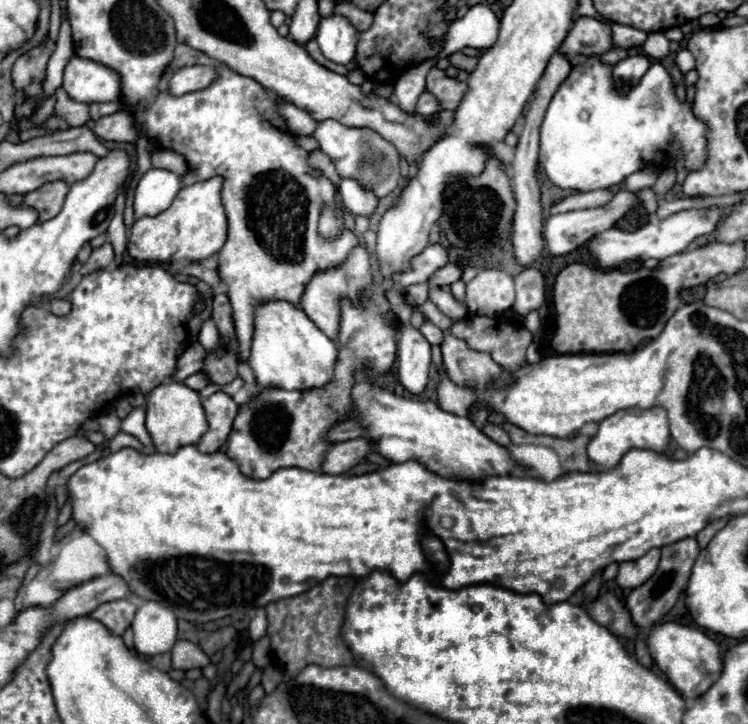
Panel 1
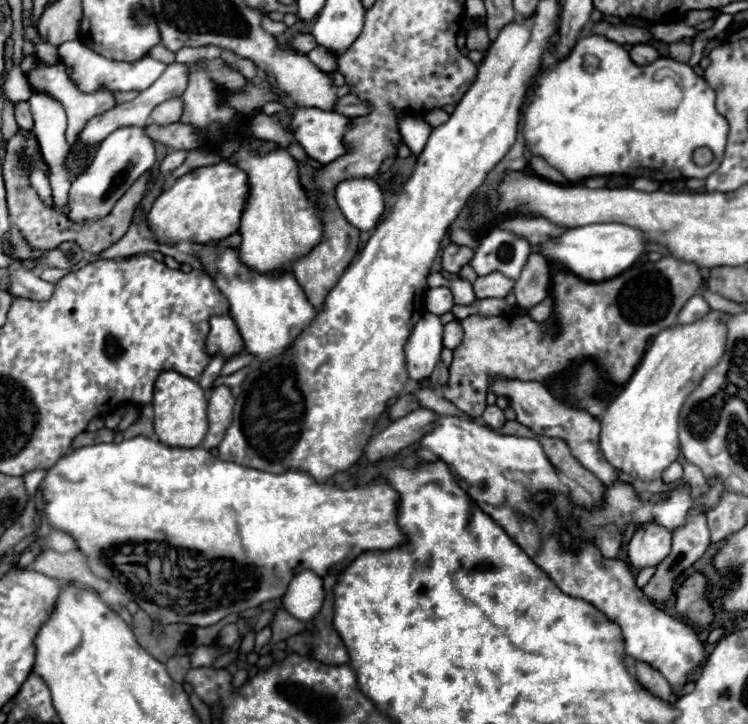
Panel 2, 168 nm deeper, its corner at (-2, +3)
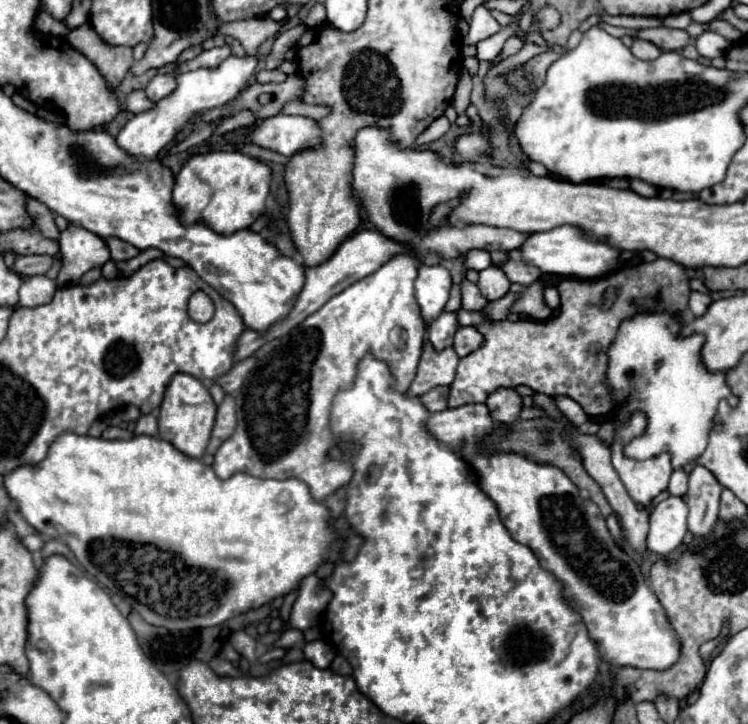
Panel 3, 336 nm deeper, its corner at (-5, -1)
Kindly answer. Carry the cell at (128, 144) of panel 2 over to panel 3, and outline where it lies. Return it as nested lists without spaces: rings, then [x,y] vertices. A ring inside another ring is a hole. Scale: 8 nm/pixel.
[[[259,54],[229,56],[217,68],[197,68],[197,70],[175,74],[177,88],[167,98],[161,98],[159,102],[155,102],[155,106],[149,108],[147,112],[135,114],[119,132],[117,144],[129,154],[143,154],[145,158],[151,158],[151,160],[157,158],[159,150],[165,144],[173,142],[175,136],[185,126],[189,126],[193,118],[201,116],[201,112],[205,110],[231,102],[249,84],[249,78],[255,74],[259,60],[261,60]]]

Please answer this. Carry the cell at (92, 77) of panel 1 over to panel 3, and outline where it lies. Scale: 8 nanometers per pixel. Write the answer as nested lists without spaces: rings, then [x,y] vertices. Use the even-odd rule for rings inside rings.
[[[229,44],[221,46],[221,48],[211,48],[211,50],[205,50],[201,52],[197,58],[189,60],[189,62],[183,62],[183,64],[177,64],[179,70],[195,70],[195,68],[215,68],[221,60],[225,60],[227,56],[231,54],[231,48]]]

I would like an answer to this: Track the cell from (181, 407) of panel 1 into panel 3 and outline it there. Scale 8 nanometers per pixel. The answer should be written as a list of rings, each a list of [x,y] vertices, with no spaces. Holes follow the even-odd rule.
[[[175,374],[171,384],[165,390],[165,398],[159,412],[159,436],[163,440],[169,440],[179,452],[185,452],[185,456],[201,458],[215,420],[217,406],[209,394],[209,390],[193,376],[189,374]]]

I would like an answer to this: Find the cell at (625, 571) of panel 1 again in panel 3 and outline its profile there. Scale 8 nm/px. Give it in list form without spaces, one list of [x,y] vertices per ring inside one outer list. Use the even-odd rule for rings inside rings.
[[[669,496],[661,500],[649,520],[647,548],[653,554],[667,556],[685,538],[687,532],[687,504],[683,498]]]

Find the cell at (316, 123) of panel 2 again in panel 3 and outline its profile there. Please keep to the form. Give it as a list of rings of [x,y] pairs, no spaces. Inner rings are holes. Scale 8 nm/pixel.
[[[277,114],[271,118],[257,120],[257,124],[251,128],[247,136],[249,142],[261,148],[279,152],[283,156],[293,156],[303,148],[317,146],[321,142],[319,134],[321,130],[311,118]]]

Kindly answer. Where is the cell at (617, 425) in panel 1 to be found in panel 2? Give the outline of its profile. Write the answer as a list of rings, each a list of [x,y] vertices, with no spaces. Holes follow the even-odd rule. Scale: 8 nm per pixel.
[[[710,312],[708,316],[704,316],[702,320],[694,322],[694,324],[684,324],[684,326],[672,326],[662,330],[652,346],[646,350],[646,354],[642,356],[636,372],[632,374],[632,378],[626,382],[626,386],[610,400],[610,404],[606,406],[600,424],[600,450],[604,454],[604,458],[618,470],[626,472],[626,474],[634,474],[640,480],[654,480],[658,478],[680,454],[678,450],[678,412],[688,396],[690,390],[694,390],[698,386],[698,382],[702,380],[702,376],[718,364],[718,360],[722,358],[724,352],[724,338],[726,338],[726,326],[722,324],[722,318],[726,314],[722,312]]]

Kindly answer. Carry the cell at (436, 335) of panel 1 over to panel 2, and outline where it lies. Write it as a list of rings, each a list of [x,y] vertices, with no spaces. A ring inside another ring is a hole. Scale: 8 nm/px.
[[[452,320],[444,326],[444,346],[454,350],[462,342],[462,326],[458,320]]]

